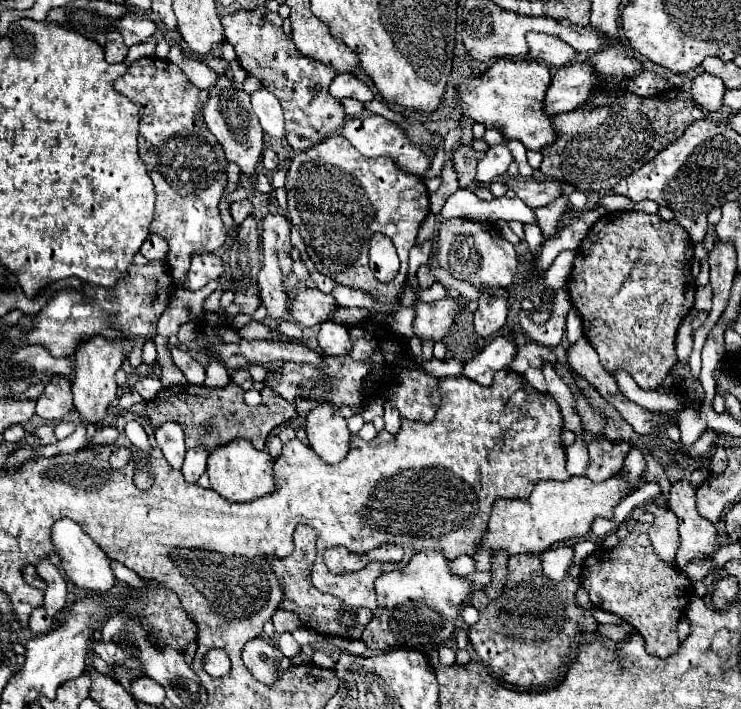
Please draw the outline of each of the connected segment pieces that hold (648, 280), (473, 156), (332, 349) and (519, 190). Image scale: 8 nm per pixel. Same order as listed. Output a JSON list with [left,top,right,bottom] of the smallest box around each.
[[568,212,696,390],[454,146,484,188],[318,322,352,356],[506,178,562,208]]

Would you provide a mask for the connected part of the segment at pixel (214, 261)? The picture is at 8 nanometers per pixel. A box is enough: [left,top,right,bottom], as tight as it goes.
[174,254,224,290]

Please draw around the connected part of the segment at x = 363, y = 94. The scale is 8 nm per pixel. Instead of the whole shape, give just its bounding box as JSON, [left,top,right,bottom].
[330,74,374,102]

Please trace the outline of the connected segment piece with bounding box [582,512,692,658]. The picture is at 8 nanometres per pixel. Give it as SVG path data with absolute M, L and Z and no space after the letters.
M642 512L638 516L636 528L626 538L622 538L616 548L596 550L592 556L588 556L582 564L582 586L588 590L590 600L596 608L602 608L626 620L642 634L648 652L664 658L670 656L680 644L676 624L682 618L688 600L692 598L692 584L678 568L676 572L672 572L672 568L664 568L660 560L656 560L656 554L652 552L652 544L648 540L650 526L652 514Z

